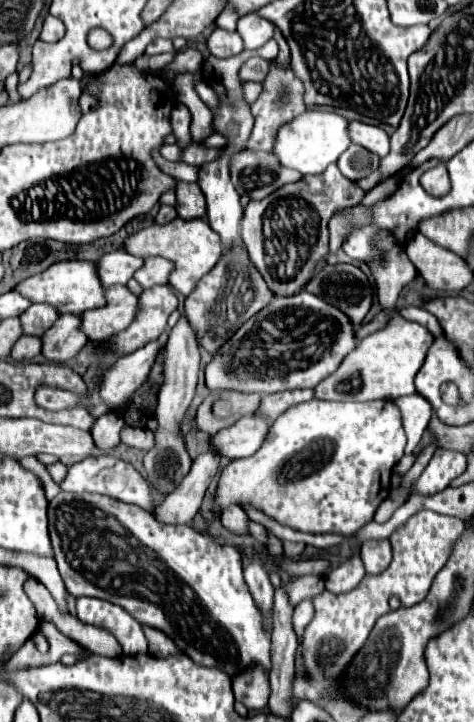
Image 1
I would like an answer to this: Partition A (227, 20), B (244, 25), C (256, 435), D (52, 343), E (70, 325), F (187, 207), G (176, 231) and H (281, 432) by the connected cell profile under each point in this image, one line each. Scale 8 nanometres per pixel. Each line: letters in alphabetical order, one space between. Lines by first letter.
A
B
C
D E
F
G
H

